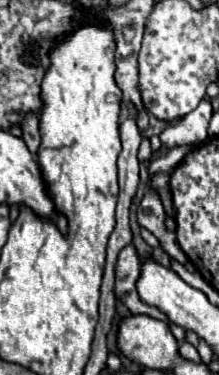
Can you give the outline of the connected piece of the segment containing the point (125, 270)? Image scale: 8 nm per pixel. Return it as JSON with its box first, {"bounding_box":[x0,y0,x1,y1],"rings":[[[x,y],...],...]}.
{"bounding_box":[114,245,186,341],"rings":[[[128,245],[120,251],[118,261],[116,261],[116,279],[114,279],[114,295],[118,297],[120,303],[124,303],[132,313],[148,313],[156,319],[162,319],[170,325],[174,337],[178,341],[184,341],[186,331],[180,329],[178,325],[172,325],[168,321],[168,317],[164,317],[164,313],[160,313],[158,309],[152,309],[148,305],[144,305],[138,297],[136,297],[136,277],[140,273],[140,259],[136,253],[134,245]]]}

